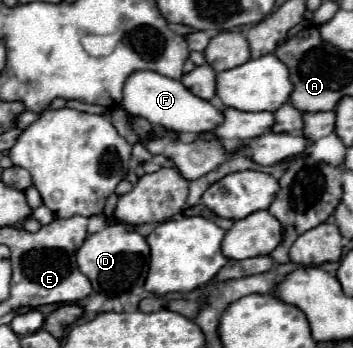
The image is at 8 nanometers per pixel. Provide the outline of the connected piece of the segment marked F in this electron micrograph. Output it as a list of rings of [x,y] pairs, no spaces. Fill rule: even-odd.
[[[134,71],[124,83],[120,107],[134,117],[144,117],[152,125],[174,133],[206,133],[222,123],[222,111],[210,101],[192,95],[180,81],[164,77],[156,71]]]

